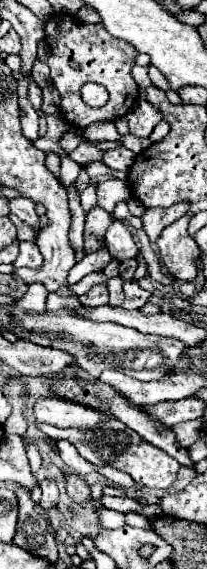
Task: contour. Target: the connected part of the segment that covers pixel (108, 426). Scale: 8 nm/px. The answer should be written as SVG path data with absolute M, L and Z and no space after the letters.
M115 418L101 422L101 426L97 426L97 430L73 430L73 428L49 426L49 424L37 424L37 428L41 428L53 440L67 438L87 462L97 464L97 466L109 464L121 472L127 472L135 482L139 482L143 486L169 488L173 484L173 480L177 478L179 462L175 462L175 458L171 458L163 450L157 450L155 446L149 446L147 442L141 442L141 438L137 438L137 432L133 432L131 428L127 428L125 424L121 424Z

